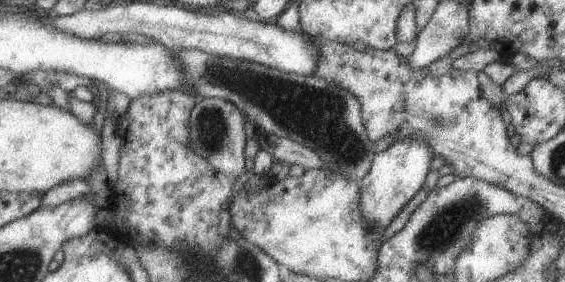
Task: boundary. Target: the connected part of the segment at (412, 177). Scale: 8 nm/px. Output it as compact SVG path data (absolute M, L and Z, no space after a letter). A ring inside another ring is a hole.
M415 139L397 140L386 151L376 154L371 170L358 180L361 185L361 210L366 220L384 231L401 208L423 188L433 158L431 149Z

